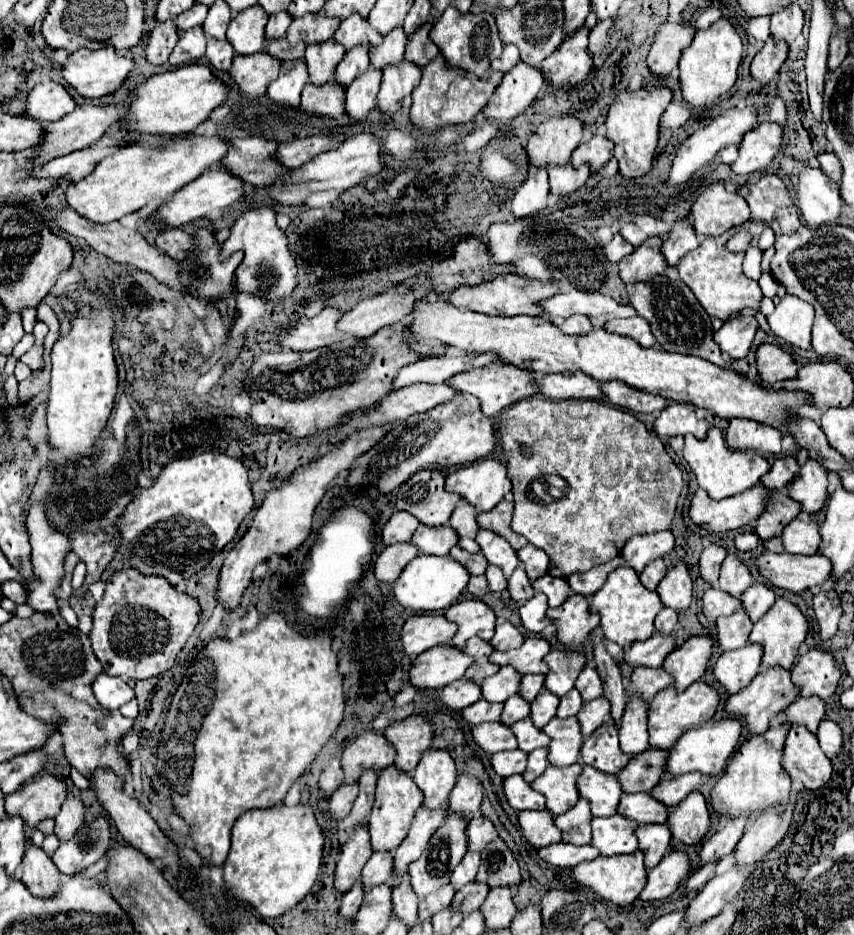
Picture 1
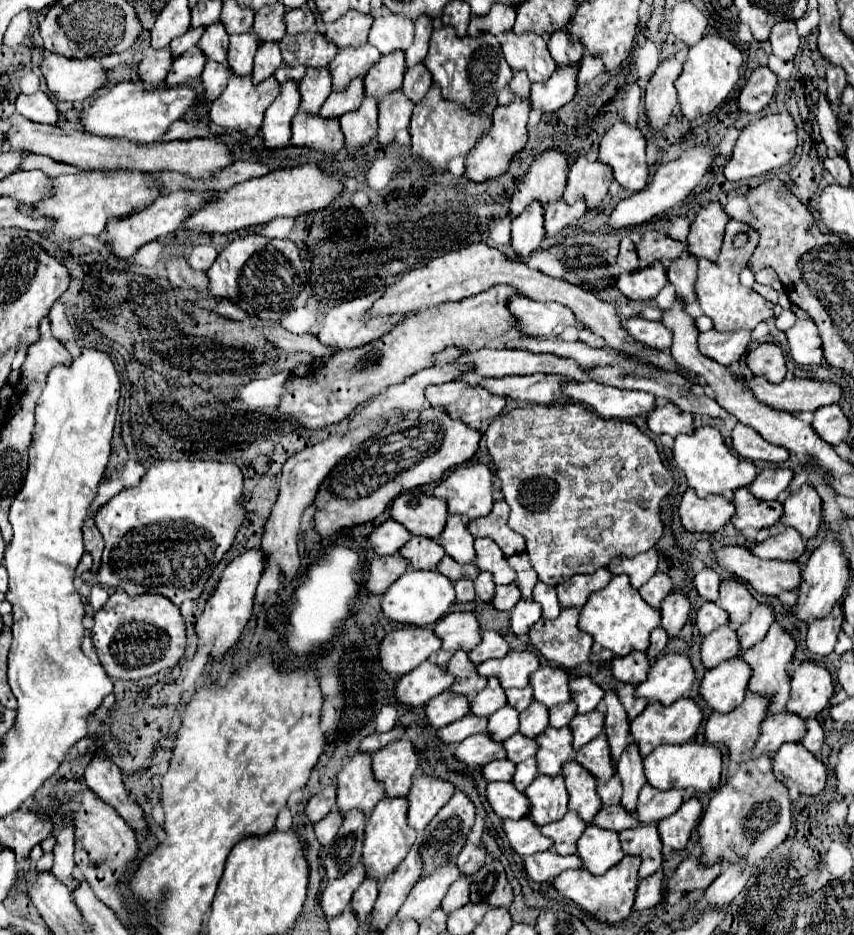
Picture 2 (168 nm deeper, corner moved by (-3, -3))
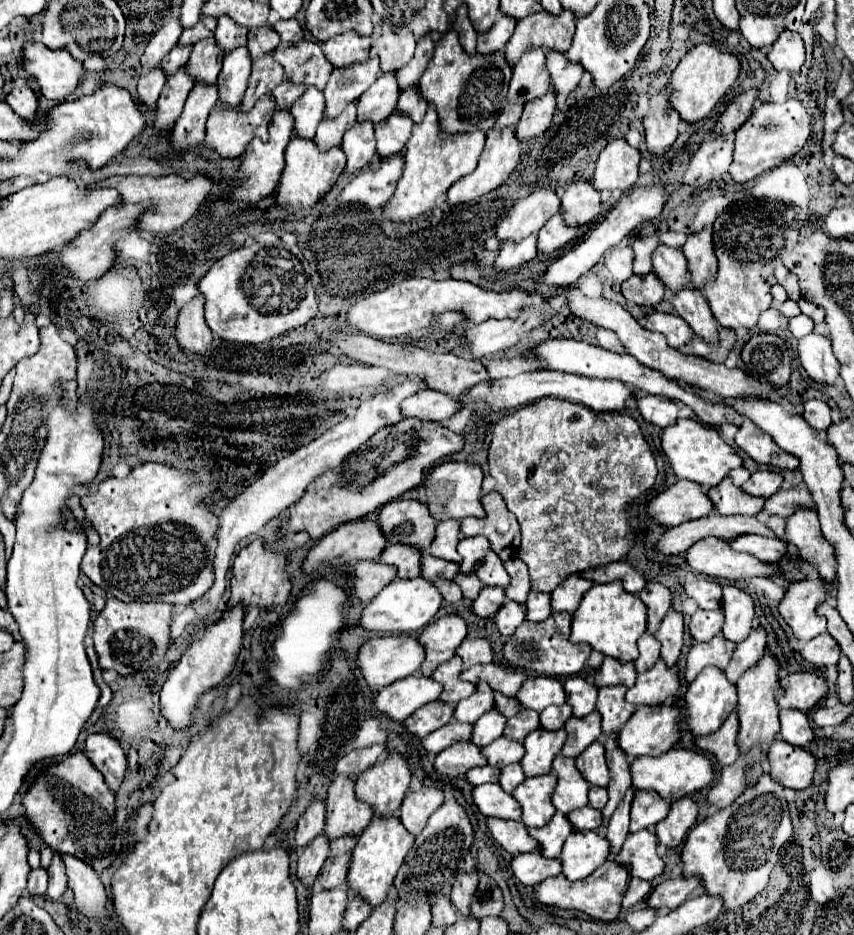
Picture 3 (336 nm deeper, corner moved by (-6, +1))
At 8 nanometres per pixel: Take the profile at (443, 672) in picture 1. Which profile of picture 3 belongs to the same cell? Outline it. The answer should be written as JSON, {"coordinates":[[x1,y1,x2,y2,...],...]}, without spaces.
{"coordinates":[[402,678,402,682,394,682,378,692,372,702,372,712,382,714,394,722,404,722,420,706,434,702,438,698,438,692,442,692,442,686,438,686,438,682,432,678]]}

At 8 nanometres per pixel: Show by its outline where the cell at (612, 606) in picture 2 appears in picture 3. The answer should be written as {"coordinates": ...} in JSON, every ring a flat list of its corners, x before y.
{"coordinates":[[620,582,594,584,584,594,578,610,572,614,570,642,574,644,586,642,592,646,592,650,598,650,604,656,612,656,618,662,626,664,638,658,636,640,644,632,646,632,646,606,638,596,628,594]]}

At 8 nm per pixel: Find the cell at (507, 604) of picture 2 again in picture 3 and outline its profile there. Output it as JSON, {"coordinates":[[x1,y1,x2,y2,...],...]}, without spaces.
{"coordinates":[[484,586,478,594,478,598,472,602,472,612,478,618,490,618,498,612,498,608,504,602,504,590,502,588,492,588,492,586]]}

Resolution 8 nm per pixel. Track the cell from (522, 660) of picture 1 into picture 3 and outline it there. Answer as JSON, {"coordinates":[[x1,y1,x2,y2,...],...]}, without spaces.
{"coordinates":[[486,664,486,666,474,666,466,672,462,672,460,678,470,680,470,682,486,682,486,684,490,684,492,690,502,692,504,696,516,696,522,682,526,680,526,674,520,670,506,668,506,666]]}

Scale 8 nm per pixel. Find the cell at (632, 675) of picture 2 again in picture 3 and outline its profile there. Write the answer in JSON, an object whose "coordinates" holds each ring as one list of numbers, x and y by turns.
{"coordinates":[[604,658,602,666,598,666,596,674,594,674,594,684,598,688,600,686,616,686,616,684,630,688,630,686,634,686,634,682,636,682,634,664,632,662,620,664,614,658]]}

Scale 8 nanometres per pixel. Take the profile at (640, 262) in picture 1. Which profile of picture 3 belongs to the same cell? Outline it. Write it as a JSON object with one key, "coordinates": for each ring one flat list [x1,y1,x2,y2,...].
{"coordinates":[[634,274,622,284,622,294,626,300,632,300,638,306,654,306,662,302,664,284,658,280,656,274]]}

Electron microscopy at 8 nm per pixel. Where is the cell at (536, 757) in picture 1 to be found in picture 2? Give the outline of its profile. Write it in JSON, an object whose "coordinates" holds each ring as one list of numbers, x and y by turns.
{"coordinates":[[527,758,525,762,517,764,517,772,515,772,515,776,513,776,515,788,523,792,523,790,535,780,537,774,539,774,539,772,537,772,537,766,535,766,535,758]]}

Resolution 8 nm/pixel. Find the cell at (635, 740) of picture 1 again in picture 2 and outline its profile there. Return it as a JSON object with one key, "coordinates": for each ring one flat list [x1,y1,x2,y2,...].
{"coordinates":[[635,742,629,744,627,750,623,750,619,764,617,764,617,774,623,780,623,800,621,800,621,804,627,810,633,812,639,790,647,782,647,778,643,778,643,756,639,754,639,750,635,750]]}

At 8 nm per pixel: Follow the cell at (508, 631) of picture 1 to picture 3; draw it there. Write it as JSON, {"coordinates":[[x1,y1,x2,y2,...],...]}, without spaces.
{"coordinates":[[466,638,466,642,462,642,462,646,458,646,456,656,462,658,464,668,476,666,476,664,490,664,492,648,486,638,472,638,472,640]]}

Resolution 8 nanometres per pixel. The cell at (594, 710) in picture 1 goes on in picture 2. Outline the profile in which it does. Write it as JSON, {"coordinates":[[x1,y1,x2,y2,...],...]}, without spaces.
{"coordinates":[[593,710,593,712,587,712,587,714,577,714,569,722,569,728,573,730,573,736,575,736,573,748,579,750,603,732,603,712]]}

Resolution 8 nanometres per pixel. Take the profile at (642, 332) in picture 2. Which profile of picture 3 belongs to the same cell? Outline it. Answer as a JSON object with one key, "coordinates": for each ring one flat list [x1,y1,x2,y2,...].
{"coordinates":[[652,312,650,316,642,318,640,324,642,324,646,330,662,332,672,348,680,348,680,346,690,344,692,336,694,336,692,330,690,330,690,326,688,326,680,316,674,316,674,314]]}

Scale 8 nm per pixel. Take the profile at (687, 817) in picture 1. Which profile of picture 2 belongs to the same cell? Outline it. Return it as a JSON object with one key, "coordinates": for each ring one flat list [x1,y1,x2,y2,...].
{"coordinates":[[693,796,687,802,683,802,683,806,675,814,659,822,661,842,673,850,683,850,697,826,697,820,701,818,701,812,703,808,699,798]]}

